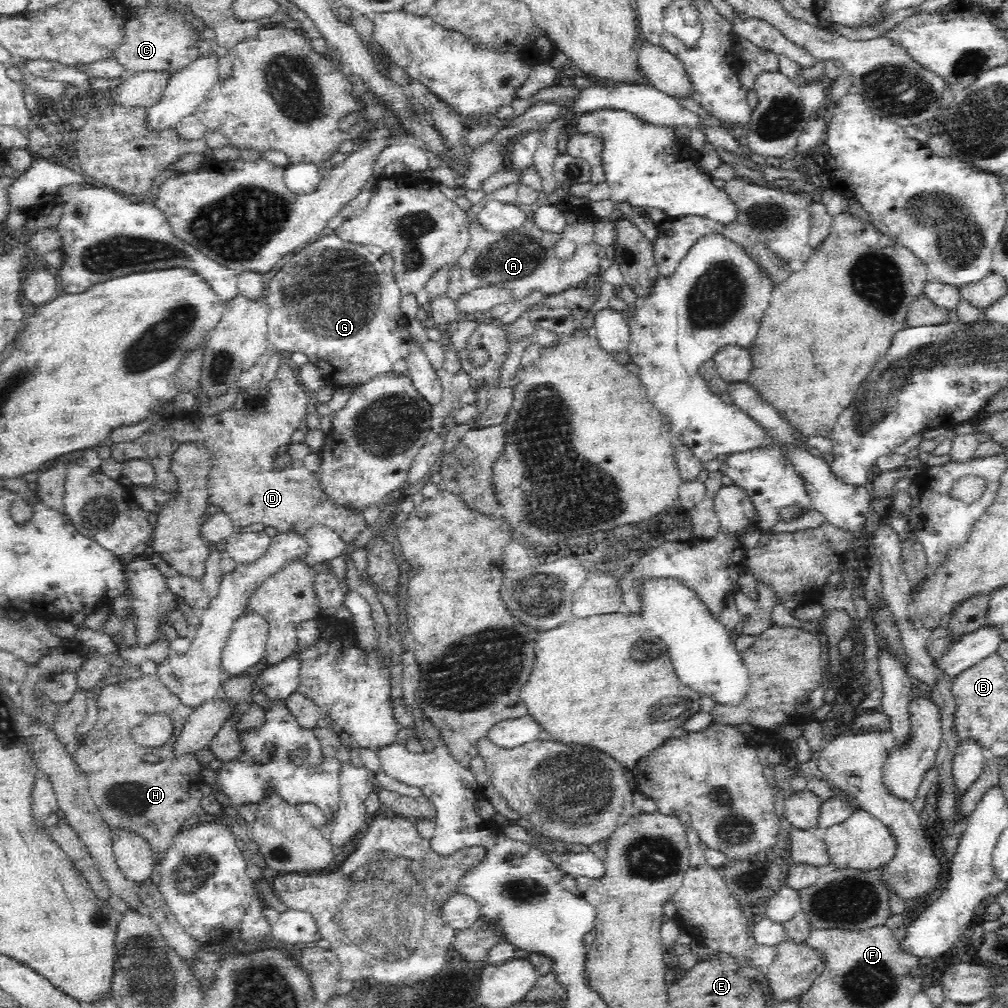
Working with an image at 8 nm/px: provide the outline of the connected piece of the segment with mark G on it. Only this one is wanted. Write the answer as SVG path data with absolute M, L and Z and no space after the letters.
M326 231L320 235L320 238L314 239L311 243L303 246L300 250L294 252L294 256L270 278L266 289L266 300L270 304L270 316L267 322L267 338L269 346L280 348L280 350L292 350L292 352L306 352L312 360L312 364L318 368L320 373L324 374L327 382L335 387L353 388L360 386L372 380L376 375L392 371L393 365L400 358L405 359L408 356L409 344L412 342L408 326L410 319L404 317L404 312L400 309L400 299L403 294L397 285L394 262L392 255L388 254L384 249L376 245L362 245L360 243L352 243L346 239L340 238L335 232Z

